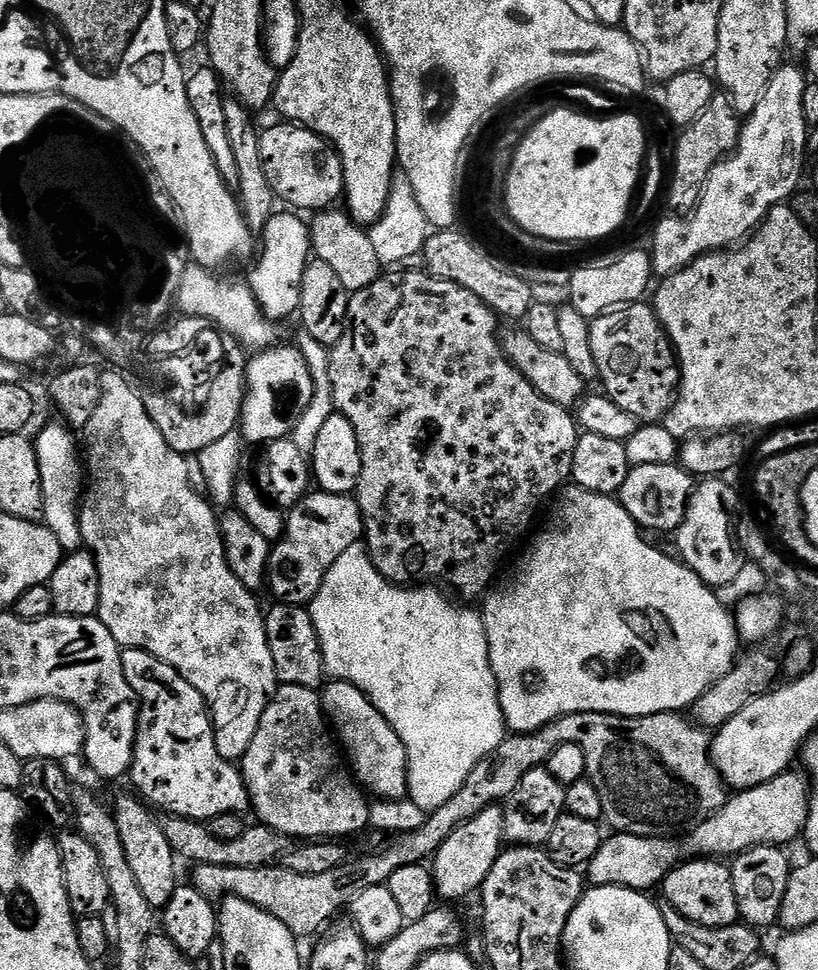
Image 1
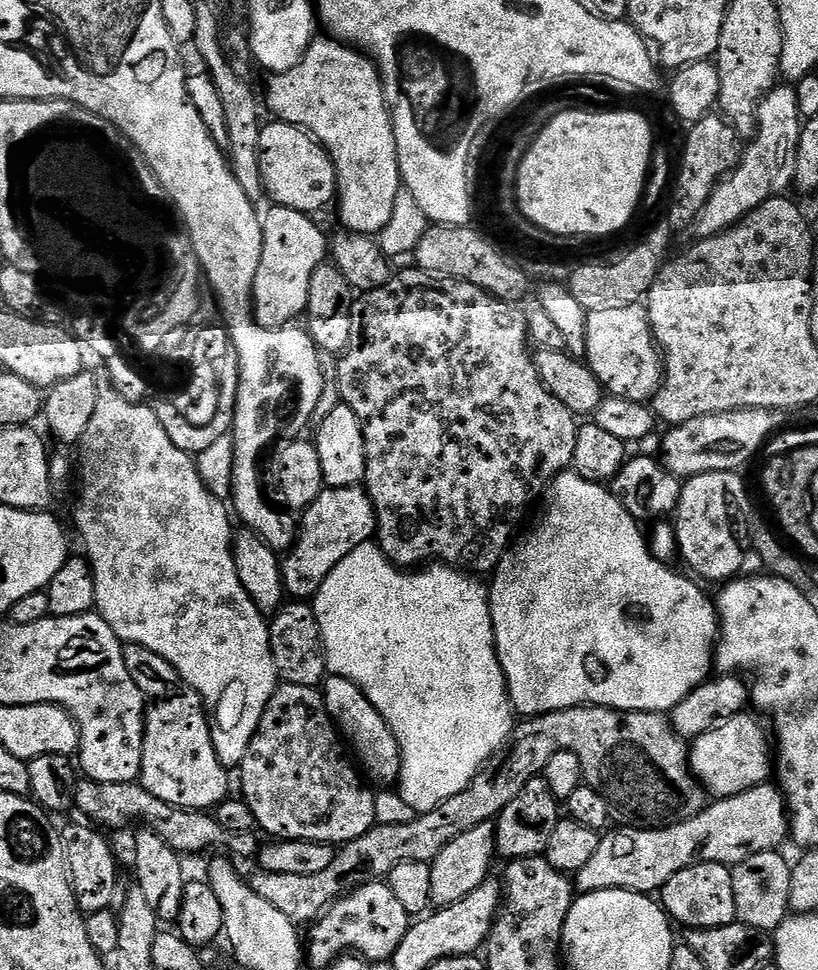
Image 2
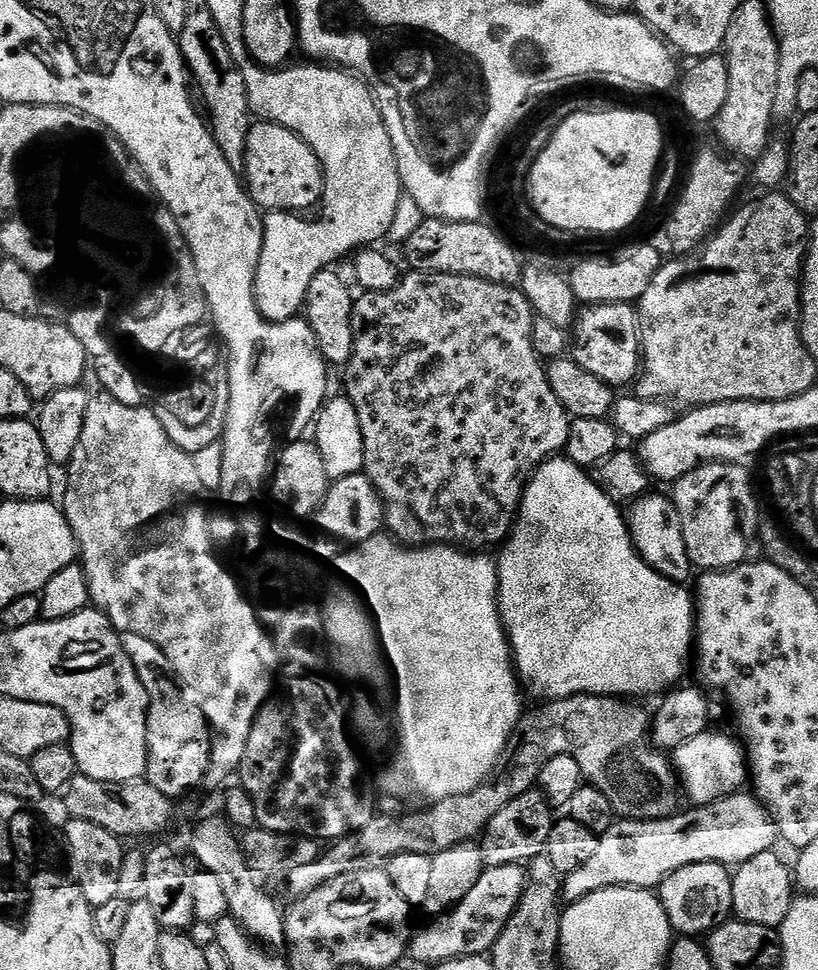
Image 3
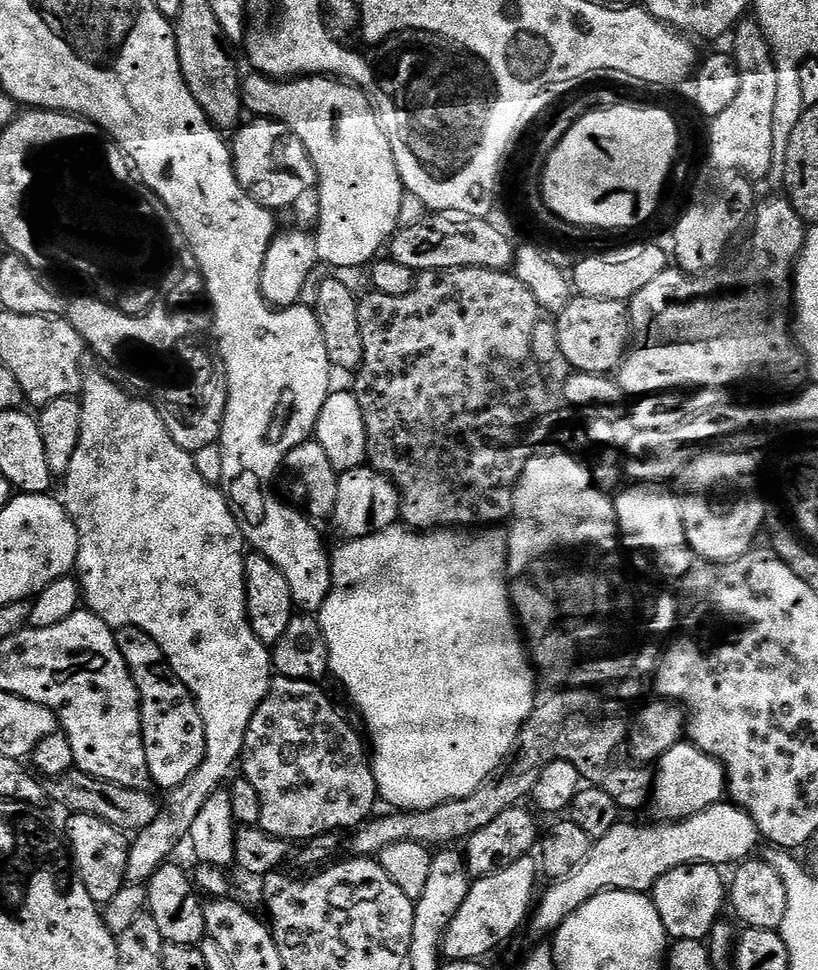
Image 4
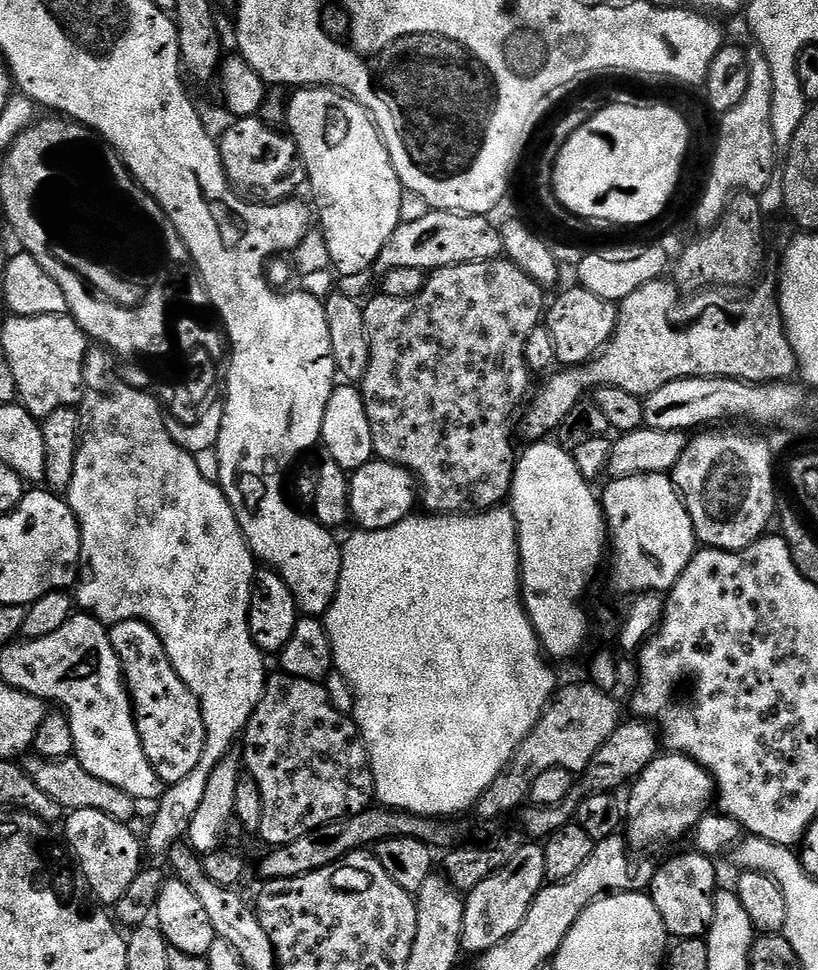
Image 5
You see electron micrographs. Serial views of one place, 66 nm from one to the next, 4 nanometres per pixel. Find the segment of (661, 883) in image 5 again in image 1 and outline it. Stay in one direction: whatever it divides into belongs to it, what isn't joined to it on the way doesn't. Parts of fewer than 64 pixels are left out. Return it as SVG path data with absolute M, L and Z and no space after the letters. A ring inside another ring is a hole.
M688 858L676 865L664 879L663 899L698 926L730 926L740 920L738 898L734 898L732 869L716 858Z

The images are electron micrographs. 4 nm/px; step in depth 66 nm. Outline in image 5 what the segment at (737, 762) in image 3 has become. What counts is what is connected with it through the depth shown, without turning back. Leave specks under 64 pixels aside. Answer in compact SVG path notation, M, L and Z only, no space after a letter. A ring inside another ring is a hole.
M661 754L656 757L642 774L636 777L631 785L632 793L626 796L626 839L633 849L648 850L651 844L664 844L667 840L676 840L693 831L700 819L709 815L714 804L714 785L712 776L701 764L694 762L688 756L679 754Z

